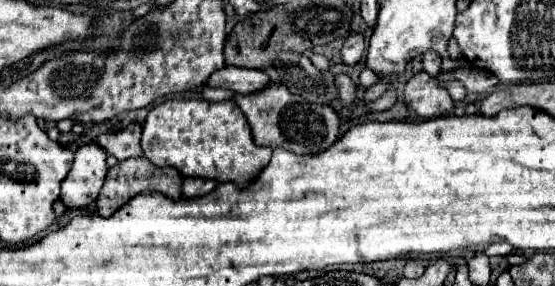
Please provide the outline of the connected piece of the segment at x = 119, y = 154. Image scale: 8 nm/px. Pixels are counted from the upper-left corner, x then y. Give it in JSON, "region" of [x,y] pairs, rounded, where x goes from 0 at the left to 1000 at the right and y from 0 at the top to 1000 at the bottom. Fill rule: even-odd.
{"region":[[[243,427],[236,441],[229,441],[218,462],[204,462],[204,469],[182,469],[175,483],[175,497],[196,531],[204,538],[211,559],[229,559],[229,552],[247,552],[258,545],[254,524],[254,441]]]}

